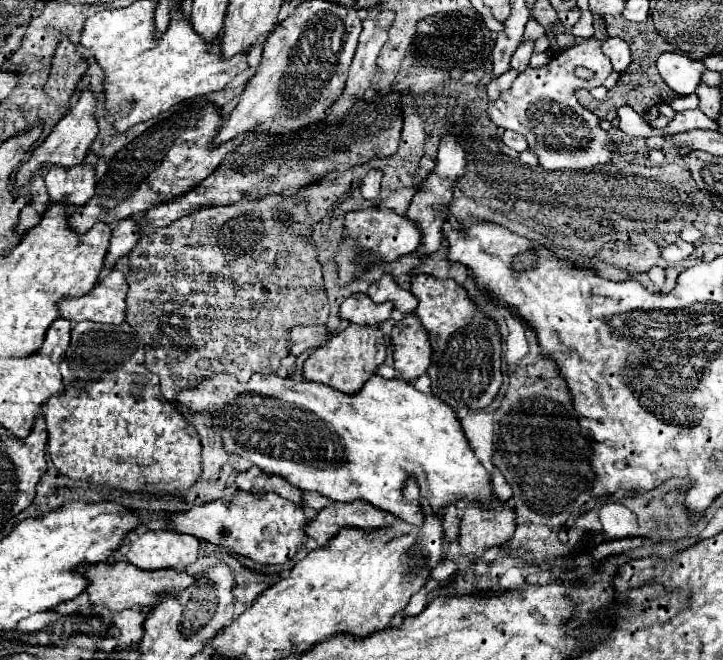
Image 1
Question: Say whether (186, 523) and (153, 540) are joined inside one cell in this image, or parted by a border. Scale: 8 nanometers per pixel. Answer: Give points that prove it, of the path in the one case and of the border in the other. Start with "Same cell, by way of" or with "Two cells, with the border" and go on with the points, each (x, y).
Two cells, with the border (173, 530), (175, 530), (176, 532), (194, 535), (195, 537), (197, 537), (197, 539), (200, 539), (200, 542), (204, 543)

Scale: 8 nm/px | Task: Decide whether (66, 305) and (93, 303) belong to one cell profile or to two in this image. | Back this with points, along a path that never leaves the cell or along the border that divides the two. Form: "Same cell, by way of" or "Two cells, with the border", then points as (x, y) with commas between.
Same cell, by way of (80, 302)

